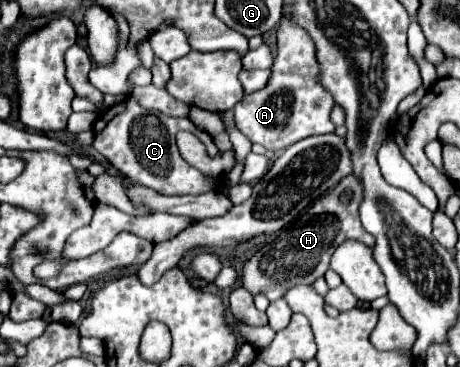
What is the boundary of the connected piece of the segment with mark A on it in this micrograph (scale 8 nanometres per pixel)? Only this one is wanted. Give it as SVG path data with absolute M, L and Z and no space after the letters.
M282 16L276 36L278 54L268 84L258 92L246 94L234 108L236 128L250 142L262 144L266 150L272 152L280 152L290 144L314 134L330 134L336 128L330 120L334 98L320 82L320 66L316 60L314 40L288 16Z

